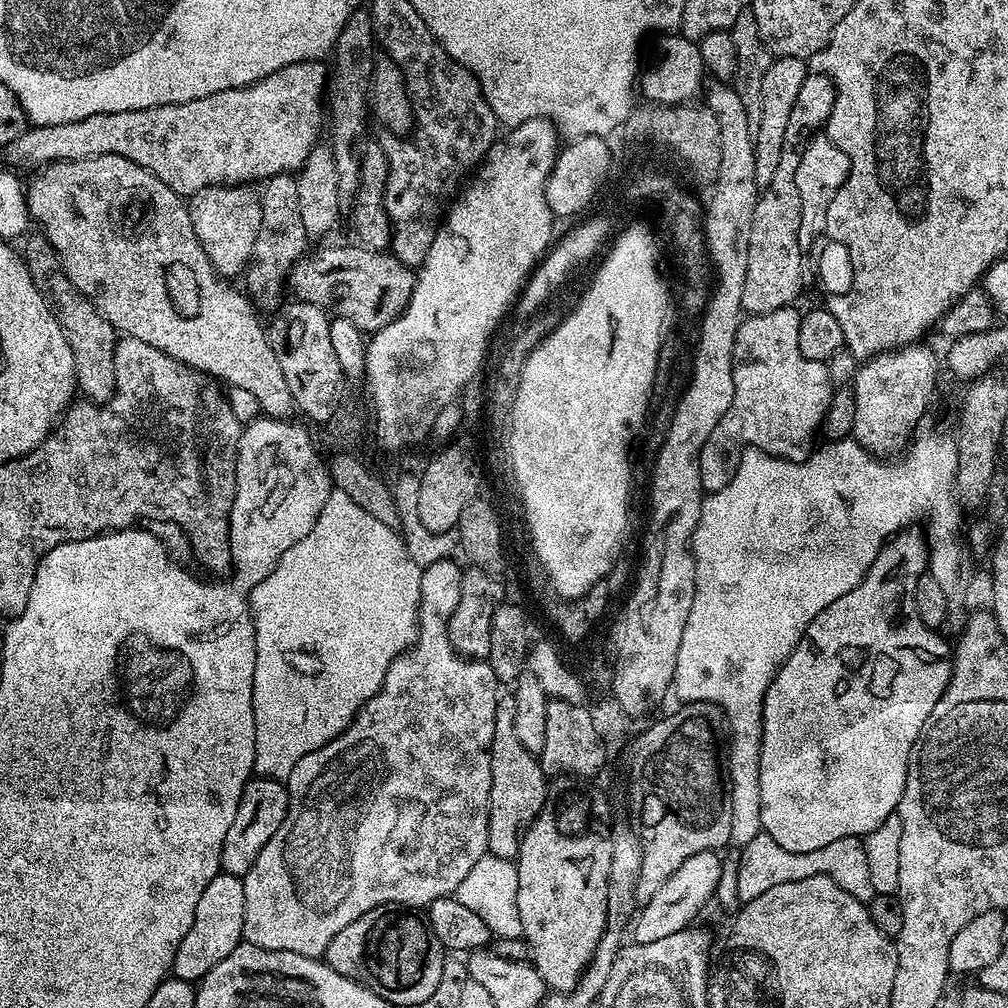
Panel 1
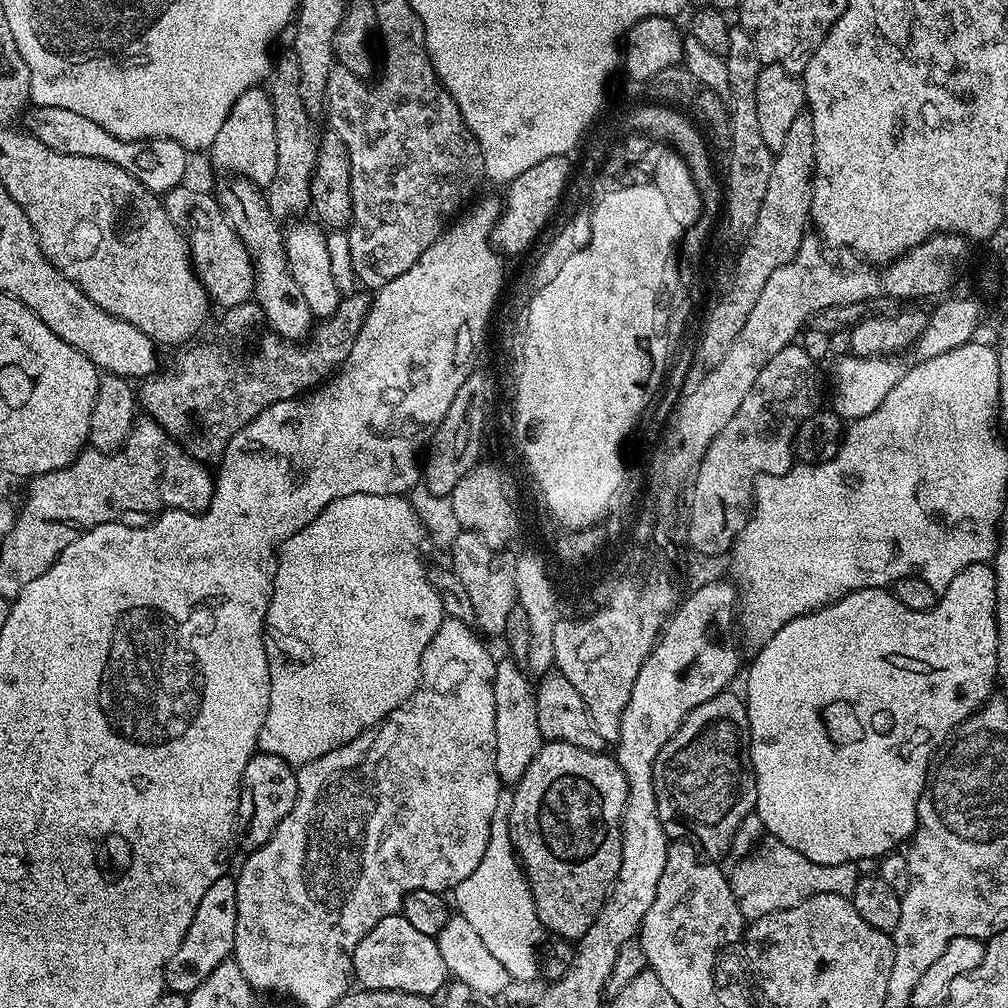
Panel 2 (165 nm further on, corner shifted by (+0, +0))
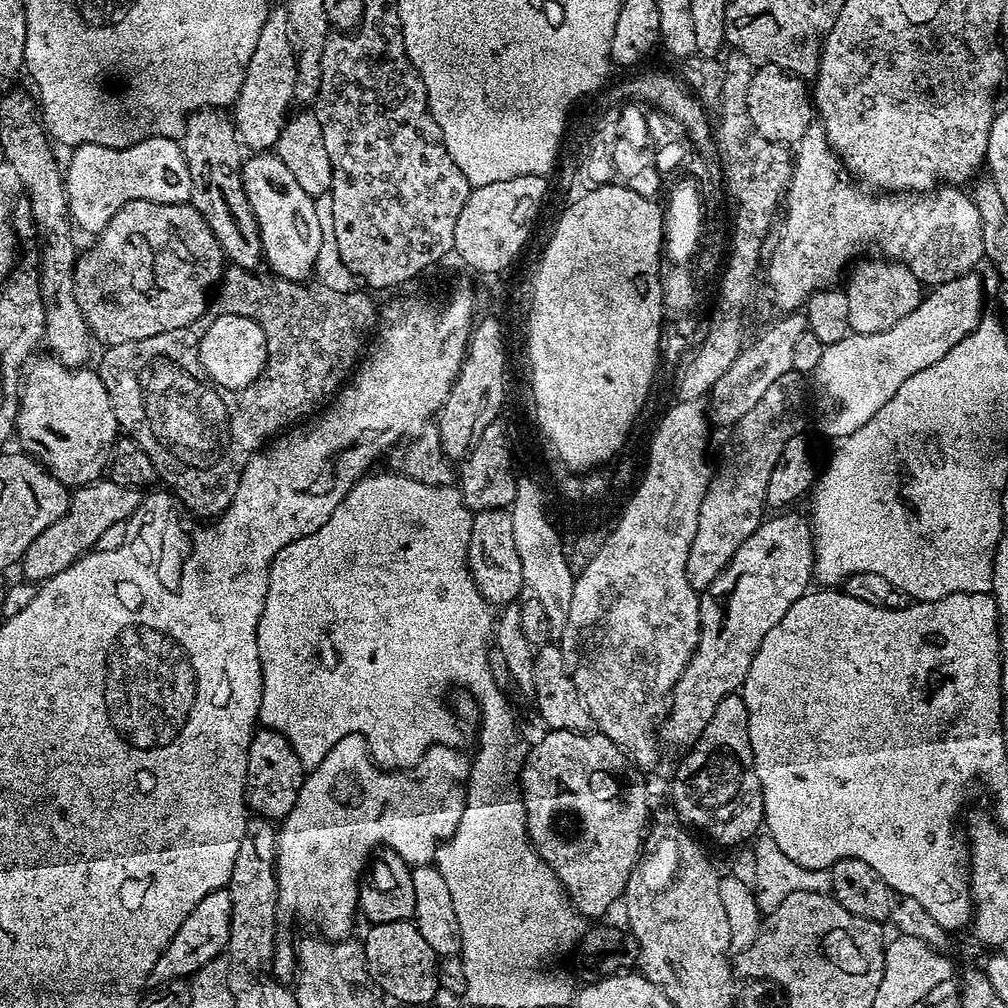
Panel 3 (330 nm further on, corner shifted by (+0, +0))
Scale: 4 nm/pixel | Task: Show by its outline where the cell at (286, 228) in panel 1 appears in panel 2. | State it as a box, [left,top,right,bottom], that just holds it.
[266,50,318,221]

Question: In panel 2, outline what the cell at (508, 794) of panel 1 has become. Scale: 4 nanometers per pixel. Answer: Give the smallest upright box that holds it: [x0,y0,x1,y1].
[494,658,545,786]

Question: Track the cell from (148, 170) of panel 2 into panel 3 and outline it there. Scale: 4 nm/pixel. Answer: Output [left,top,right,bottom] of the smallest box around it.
[64,136,193,235]

